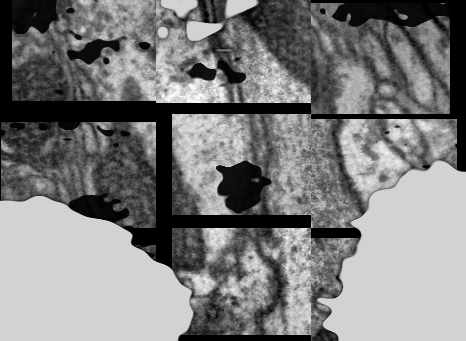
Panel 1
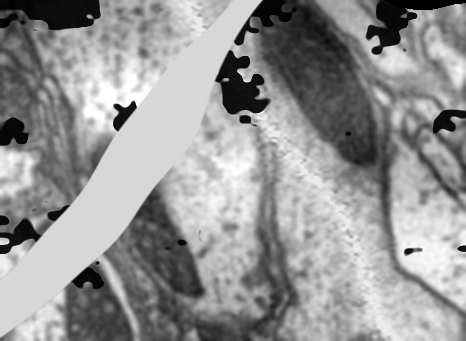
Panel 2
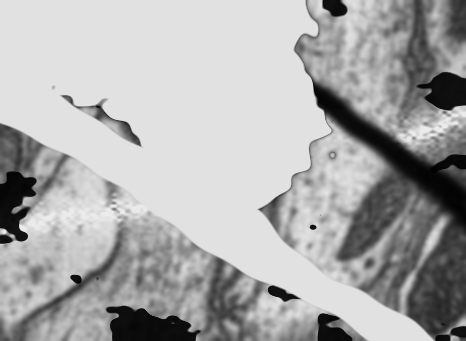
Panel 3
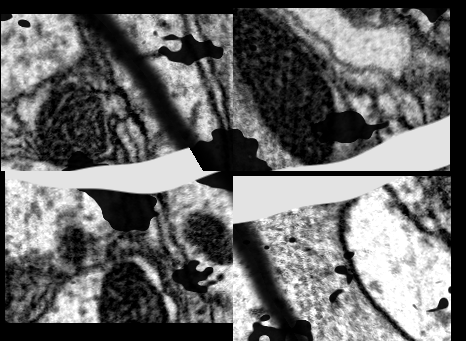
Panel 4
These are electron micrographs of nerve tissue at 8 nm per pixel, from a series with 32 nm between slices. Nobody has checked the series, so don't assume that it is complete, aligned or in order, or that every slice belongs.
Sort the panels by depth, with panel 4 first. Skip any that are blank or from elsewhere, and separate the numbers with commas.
4, 3, 2, 1

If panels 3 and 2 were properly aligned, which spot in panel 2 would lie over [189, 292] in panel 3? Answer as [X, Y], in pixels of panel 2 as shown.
[312, 283]

